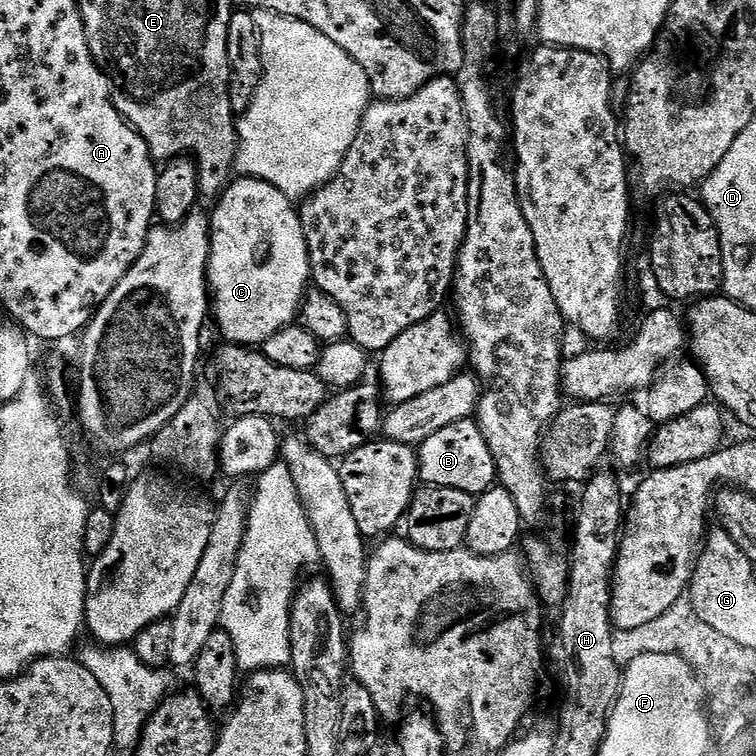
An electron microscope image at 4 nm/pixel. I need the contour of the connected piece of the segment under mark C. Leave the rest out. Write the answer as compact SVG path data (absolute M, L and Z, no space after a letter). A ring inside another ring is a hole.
M252 176L233 179L215 204L216 209L210 212L212 245L208 255L210 312L214 320L216 316L216 324L227 343L262 346L299 317L304 294L310 287L312 271L300 213L282 190Z

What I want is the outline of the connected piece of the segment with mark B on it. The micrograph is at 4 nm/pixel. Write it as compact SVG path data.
M475 419L454 422L454 426L446 426L446 430L438 430L418 448L418 476L425 485L446 486L454 490L466 490L471 496L479 497L481 492L488 491L497 483L494 454L490 454L490 446L486 446L486 438L482 438L482 430Z

